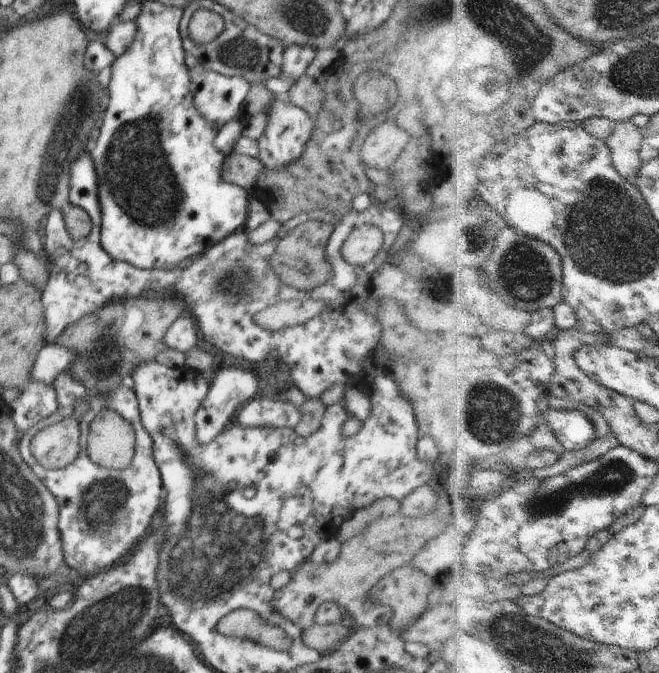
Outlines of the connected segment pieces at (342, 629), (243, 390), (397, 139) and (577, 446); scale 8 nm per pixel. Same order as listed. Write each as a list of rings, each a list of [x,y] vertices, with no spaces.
[[[316,622],[303,630],[302,640],[321,655],[335,651],[354,629],[342,624],[321,625]]]
[[[218,366],[214,370],[214,374],[211,374],[211,379],[206,398],[202,401],[194,417],[199,443],[214,440],[216,435],[226,427],[226,422],[230,418],[232,418],[232,424],[234,424],[238,410],[250,398],[254,398],[256,392],[258,392],[258,378],[252,374],[252,370],[242,370],[242,368],[236,368],[236,366]]]
[[[385,120],[372,130],[361,148],[364,165],[391,170],[398,155],[410,142],[411,135],[396,125],[395,120]]]
[[[550,409],[546,423],[566,451],[579,451],[599,438],[596,424],[580,410]]]

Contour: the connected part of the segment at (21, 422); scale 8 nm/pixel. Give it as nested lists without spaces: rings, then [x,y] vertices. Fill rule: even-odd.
[[[28,382],[19,397],[11,404],[12,416],[10,420],[23,435],[40,420],[44,420],[56,412],[58,407],[57,392],[53,385]]]

